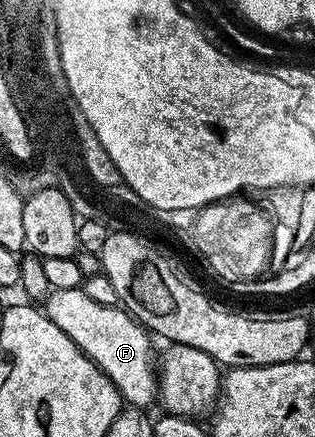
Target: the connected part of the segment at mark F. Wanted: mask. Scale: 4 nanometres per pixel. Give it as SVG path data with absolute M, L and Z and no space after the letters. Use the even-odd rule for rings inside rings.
M80 287L69 291L51 290L45 298L45 312L48 319L57 323L57 327L61 327L61 331L65 331L79 350L114 383L128 406L146 410L147 405L156 404L157 373L153 368L153 353L151 357L152 338L126 309L93 303Z

